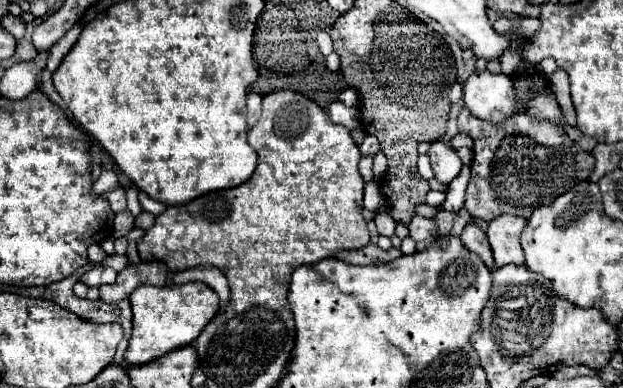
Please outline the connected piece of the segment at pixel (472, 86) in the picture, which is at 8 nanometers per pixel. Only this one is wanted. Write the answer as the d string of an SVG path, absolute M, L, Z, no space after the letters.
M472 72L462 90L466 108L480 120L498 124L514 114L514 86L510 76L502 72Z

